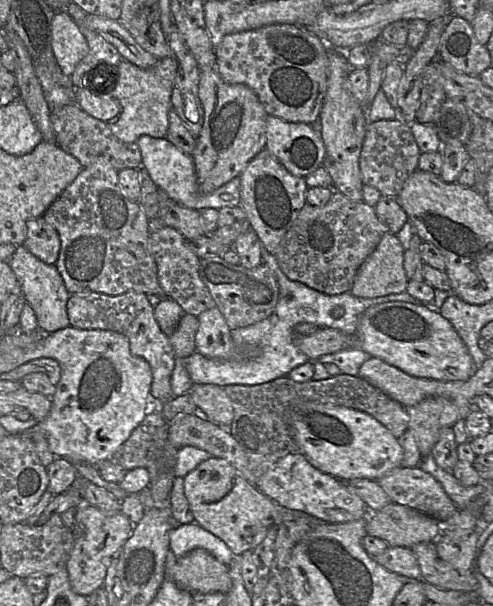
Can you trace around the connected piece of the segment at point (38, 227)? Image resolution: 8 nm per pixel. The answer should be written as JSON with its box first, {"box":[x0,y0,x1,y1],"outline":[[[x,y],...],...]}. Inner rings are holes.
{"box":[23,216,60,265],"outline":[[[40,216],[27,221],[23,246],[42,262],[53,265],[58,258],[60,239],[57,231]]]}

